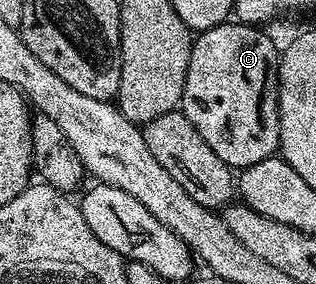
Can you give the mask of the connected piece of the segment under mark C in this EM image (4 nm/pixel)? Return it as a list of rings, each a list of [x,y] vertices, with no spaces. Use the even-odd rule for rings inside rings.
[[[227,20],[220,23],[216,28],[201,31],[201,33],[193,39],[194,47],[190,53],[188,76],[184,84],[180,109],[189,122],[196,128],[196,132],[200,132],[200,136],[204,136],[208,148],[212,148],[212,152],[216,152],[216,156],[220,156],[220,160],[224,160],[227,166],[231,168],[245,168],[252,164],[260,164],[260,160],[273,158],[279,153],[280,112],[278,111],[278,59],[280,57],[280,50],[279,47],[274,47],[273,40],[262,30],[265,29],[259,28],[254,24],[247,24],[237,20]]]

